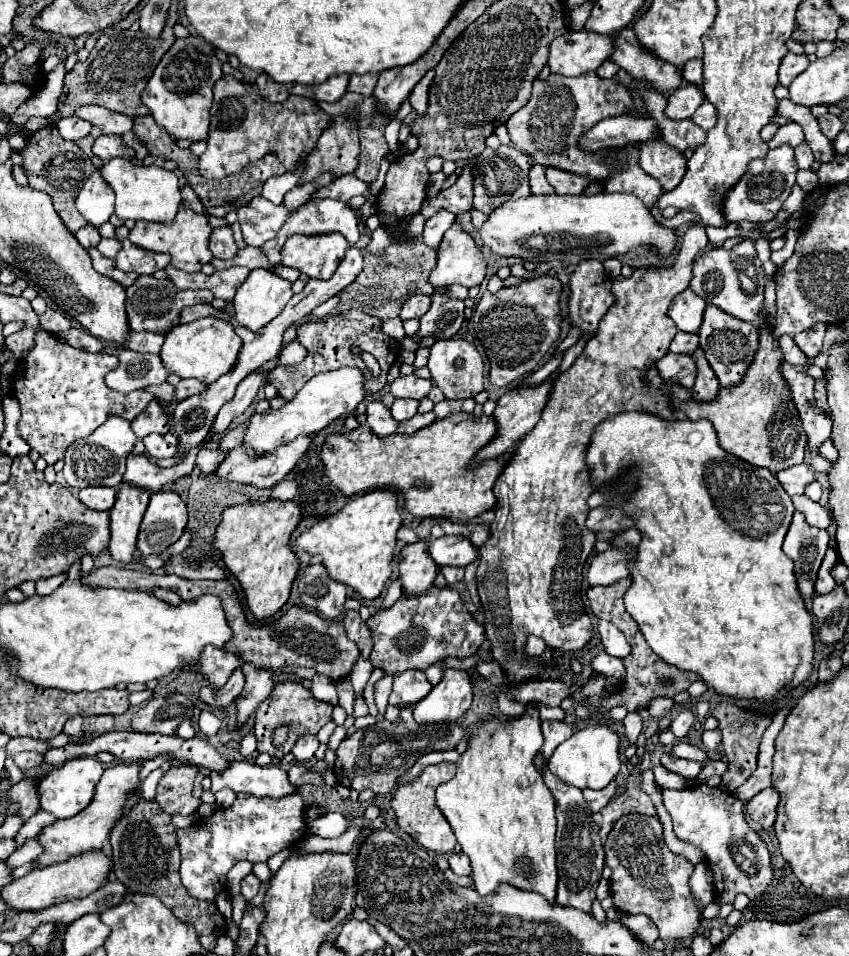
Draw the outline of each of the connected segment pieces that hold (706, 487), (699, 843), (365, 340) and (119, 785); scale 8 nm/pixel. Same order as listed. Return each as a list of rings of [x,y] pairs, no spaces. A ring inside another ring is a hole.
[[[623,411],[623,413],[609,415],[607,419],[603,419],[603,423],[599,423],[591,435],[585,463],[589,467],[591,485],[595,485],[597,491],[611,489],[617,483],[635,483],[633,491],[609,495],[609,499],[603,503],[603,507],[605,509],[619,507],[621,511],[625,511],[635,521],[635,527],[641,533],[641,543],[637,545],[637,553],[633,559],[627,561],[633,583],[627,589],[627,593],[623,595],[623,599],[625,599],[627,613],[637,621],[645,641],[663,661],[667,661],[669,665],[675,665],[679,669],[693,671],[693,673],[701,675],[701,679],[709,687],[713,687],[717,693],[729,695],[729,697],[739,697],[739,699],[745,697],[745,699],[767,701],[767,699],[775,697],[779,691],[783,691],[787,687],[795,687],[809,677],[811,667],[813,667],[813,619],[807,613],[805,603],[799,595],[797,579],[793,573],[793,563],[781,551],[785,533],[787,533],[791,517],[793,517],[793,503],[791,503],[791,497],[783,491],[777,477],[769,469],[755,467],[755,465],[723,451],[723,447],[719,447],[719,439],[713,429],[713,423],[707,419],[663,421],[657,415],[651,415],[647,411]]]
[[[705,783],[681,790],[664,789],[662,796],[663,805],[673,819],[675,835],[681,841],[699,847],[709,869],[713,871],[715,903],[733,903],[737,893],[757,899],[769,885],[773,867],[767,845],[745,821],[745,803],[721,787],[709,787]]]
[[[351,311],[349,315],[331,315],[319,321],[307,321],[303,325],[297,327],[297,339],[301,341],[301,345],[307,349],[307,357],[303,363],[299,363],[297,367],[277,367],[275,371],[271,371],[271,385],[279,391],[279,395],[283,399],[293,399],[299,389],[317,373],[323,371],[333,371],[339,367],[359,367],[359,371],[363,371],[363,379],[367,383],[367,393],[373,395],[377,391],[383,389],[383,385],[387,383],[387,371],[389,367],[397,361],[397,351],[399,351],[399,343],[391,337],[387,337],[385,333],[381,333],[379,329],[381,319],[371,317],[363,311]],[[351,347],[359,347],[359,351],[369,351],[373,353],[373,357],[381,363],[381,377],[379,379],[371,379],[371,375],[367,375],[367,369],[361,361],[359,355],[351,353]]]
[[[119,763],[103,771],[101,781],[95,789],[95,799],[87,805],[87,811],[81,811],[75,815],[75,819],[57,819],[53,825],[47,825],[37,835],[37,841],[43,847],[43,853],[33,859],[35,867],[45,867],[51,863],[61,863],[63,859],[69,859],[71,855],[79,855],[79,851],[93,851],[101,849],[103,843],[109,839],[109,833],[115,825],[115,821],[123,815],[127,807],[127,795],[131,791],[139,789],[139,765],[137,763]]]

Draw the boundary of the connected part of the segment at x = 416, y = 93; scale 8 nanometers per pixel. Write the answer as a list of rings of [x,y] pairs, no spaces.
[[[433,69],[427,71],[425,77],[415,85],[413,93],[409,95],[411,107],[413,107],[417,113],[421,113],[421,115],[423,115],[425,109],[427,109],[427,89],[429,89],[429,83],[433,81],[433,77],[435,77],[435,71],[433,71]]]

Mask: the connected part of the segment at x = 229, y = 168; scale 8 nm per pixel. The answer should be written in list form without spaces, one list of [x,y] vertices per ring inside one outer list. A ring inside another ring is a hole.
[[[223,75],[215,83],[213,93],[207,151],[199,157],[199,173],[205,179],[223,179],[239,173],[247,163],[261,159],[269,151],[277,153],[285,169],[291,171],[295,161],[315,147],[321,131],[331,119],[307,97],[289,95],[283,103],[271,103],[259,95],[255,85],[237,81],[231,75]]]

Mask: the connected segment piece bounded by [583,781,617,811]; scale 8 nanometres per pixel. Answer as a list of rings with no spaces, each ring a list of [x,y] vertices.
[[[611,781],[611,783],[609,783],[605,789],[601,789],[601,791],[583,789],[583,797],[587,799],[591,811],[601,811],[601,809],[611,801],[611,797],[615,795],[615,791],[617,791],[617,781]]]

